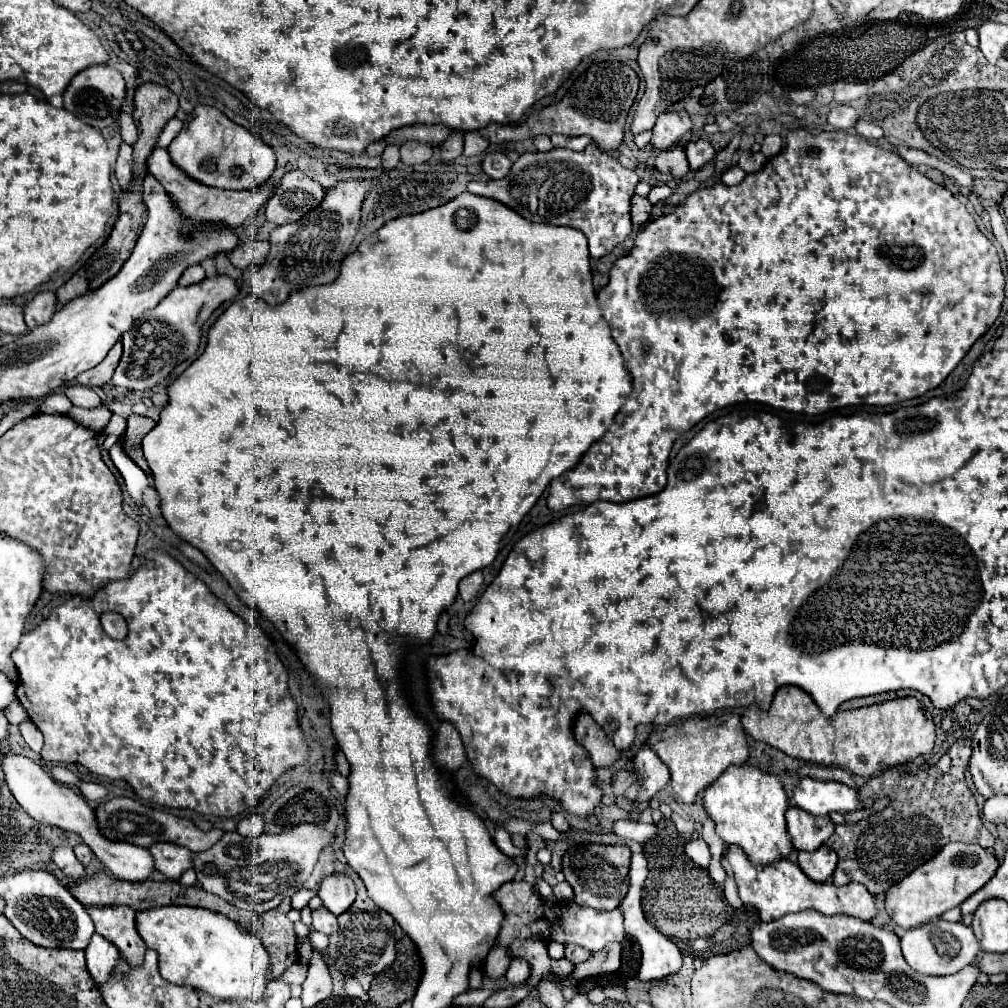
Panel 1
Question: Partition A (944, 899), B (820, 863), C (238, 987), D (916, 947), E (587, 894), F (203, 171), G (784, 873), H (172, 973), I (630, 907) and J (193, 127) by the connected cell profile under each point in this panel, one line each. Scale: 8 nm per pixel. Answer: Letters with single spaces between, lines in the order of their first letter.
A
B
C H
D
E
F J
G
I

